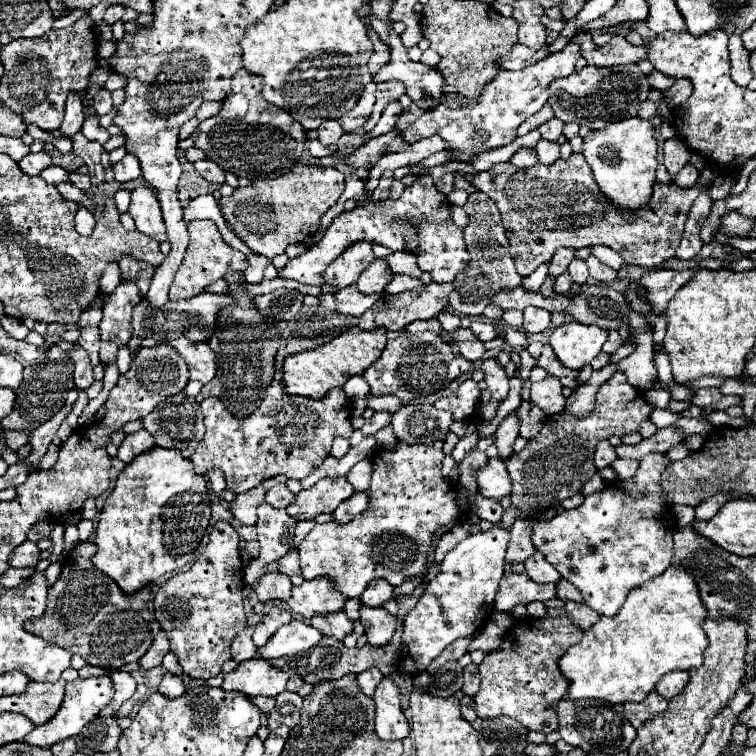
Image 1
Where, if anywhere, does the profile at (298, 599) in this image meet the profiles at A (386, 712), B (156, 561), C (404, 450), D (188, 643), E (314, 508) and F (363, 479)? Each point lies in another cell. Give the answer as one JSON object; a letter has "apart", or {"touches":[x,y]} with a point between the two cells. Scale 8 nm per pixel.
{"A":"apart","B":"apart","C":{"touches":[332,581]},"D":"apart","E":"apart","F":"apart"}

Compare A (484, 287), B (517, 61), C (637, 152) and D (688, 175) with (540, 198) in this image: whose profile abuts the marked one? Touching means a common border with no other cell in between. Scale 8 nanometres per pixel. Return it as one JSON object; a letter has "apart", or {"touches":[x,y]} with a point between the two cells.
{"A":{"touches":[504,229]},"B":"apart","C":{"touches":[607,198]},"D":{"touches":[687,187]}}

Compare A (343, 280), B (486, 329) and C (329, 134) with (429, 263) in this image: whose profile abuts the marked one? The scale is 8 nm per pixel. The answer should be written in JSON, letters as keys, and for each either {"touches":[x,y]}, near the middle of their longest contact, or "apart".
{"A":{"touches":[341,252]},"B":"apart","C":"apart"}

